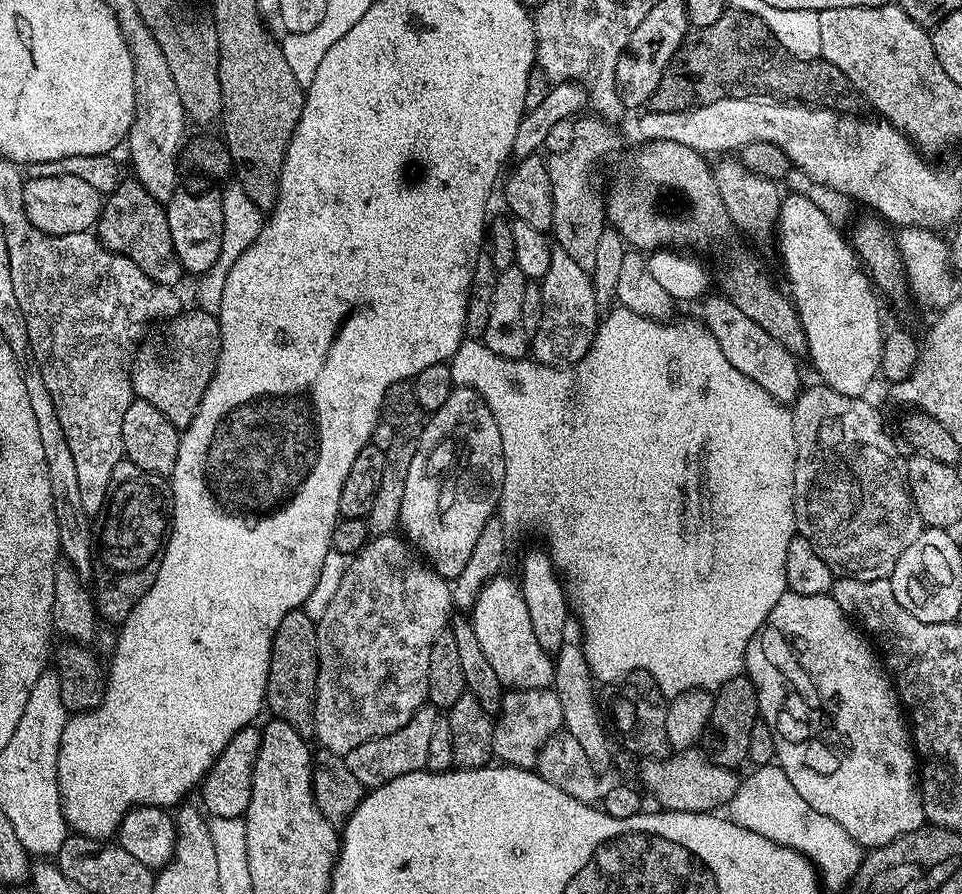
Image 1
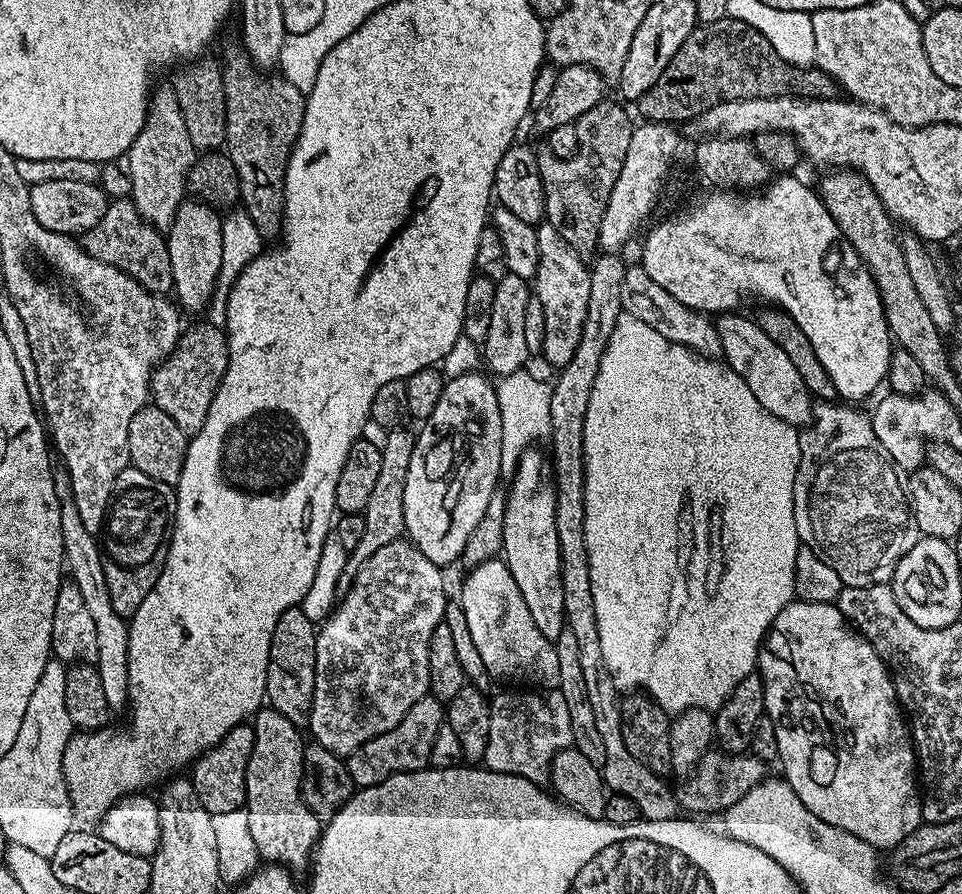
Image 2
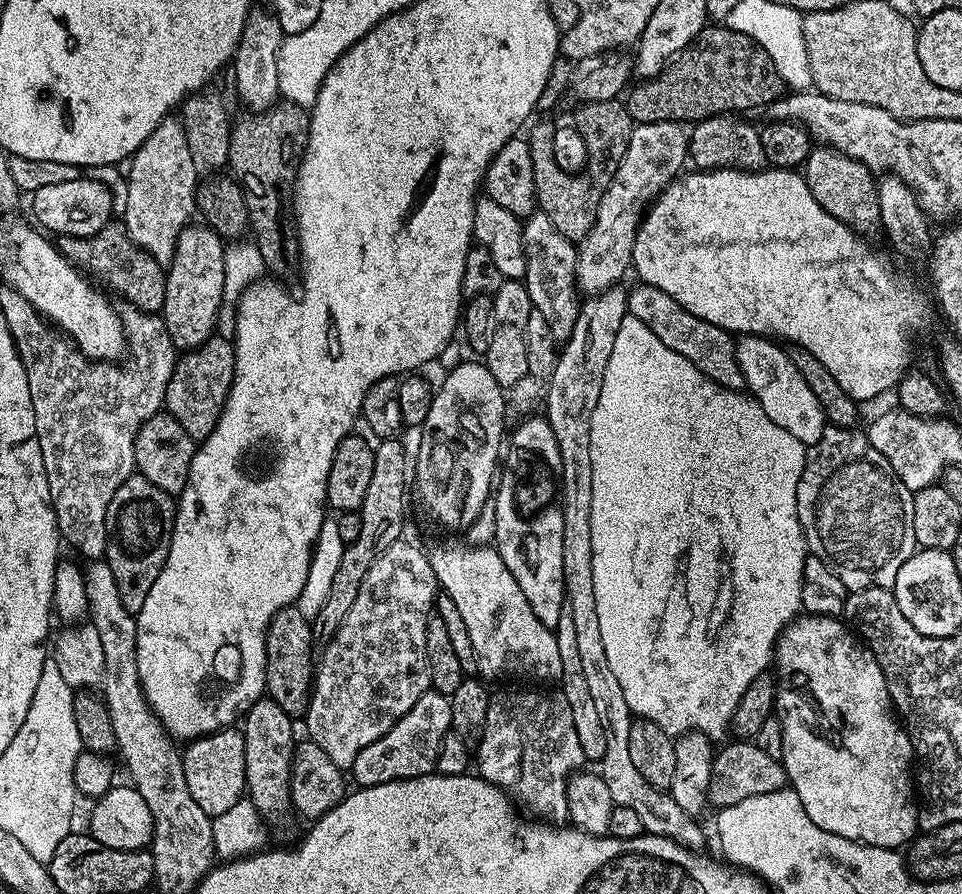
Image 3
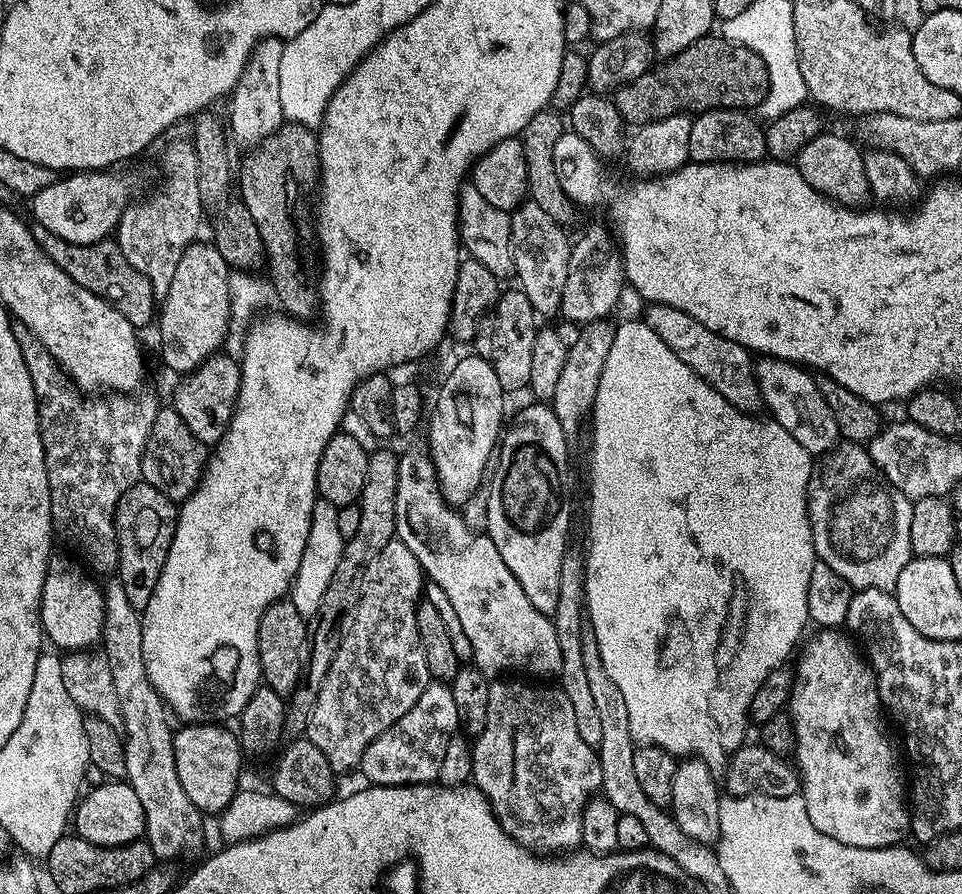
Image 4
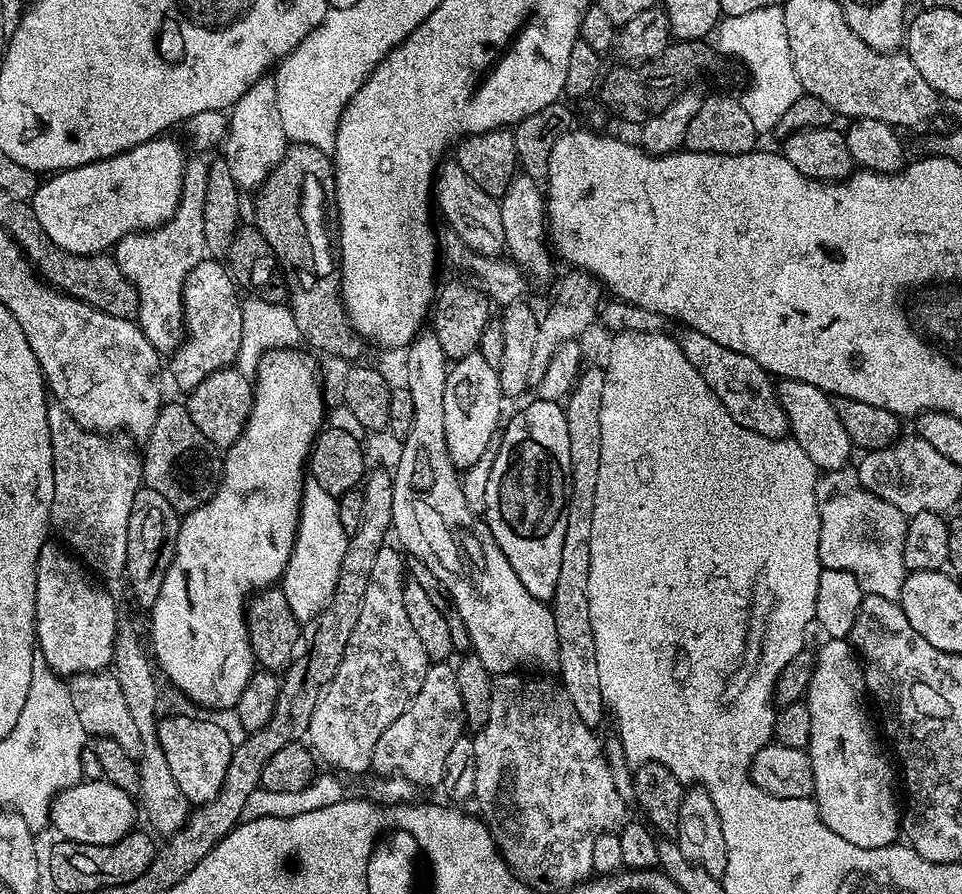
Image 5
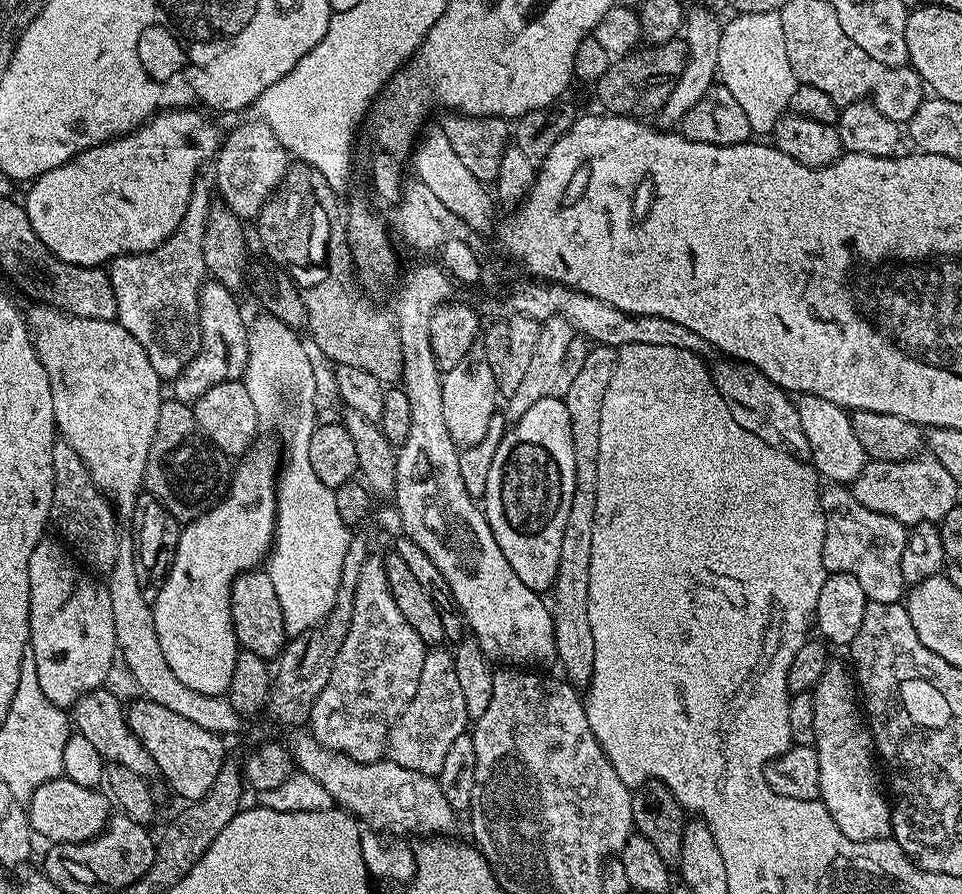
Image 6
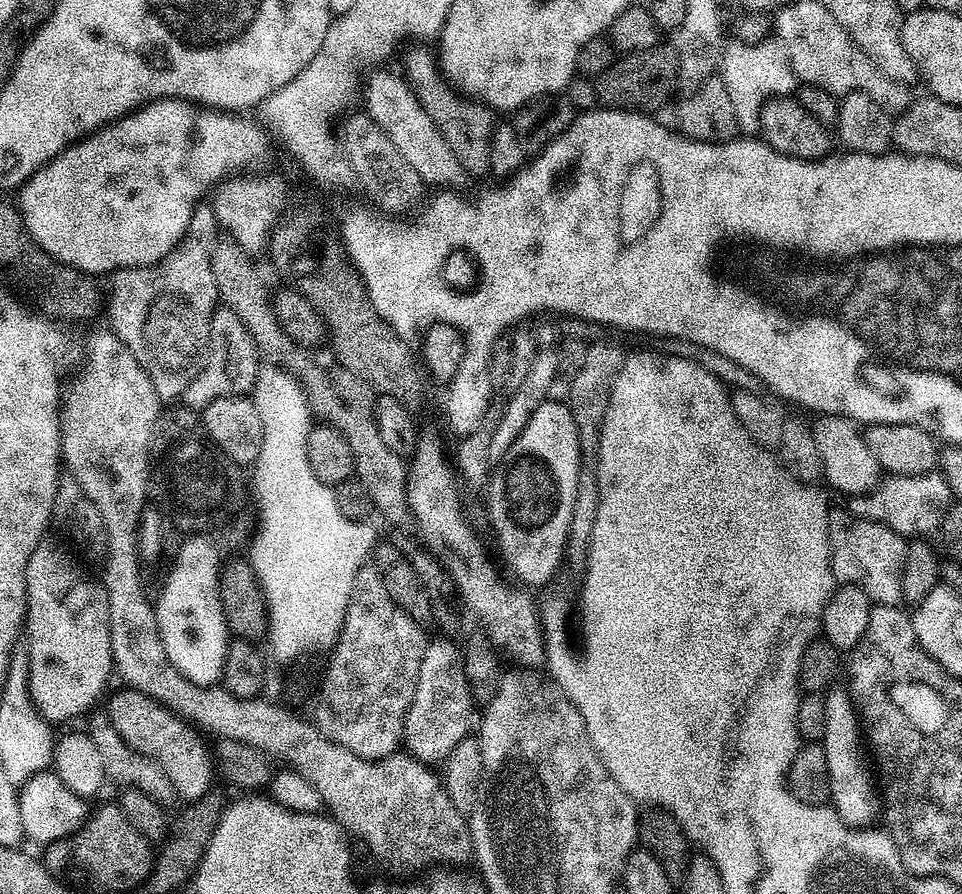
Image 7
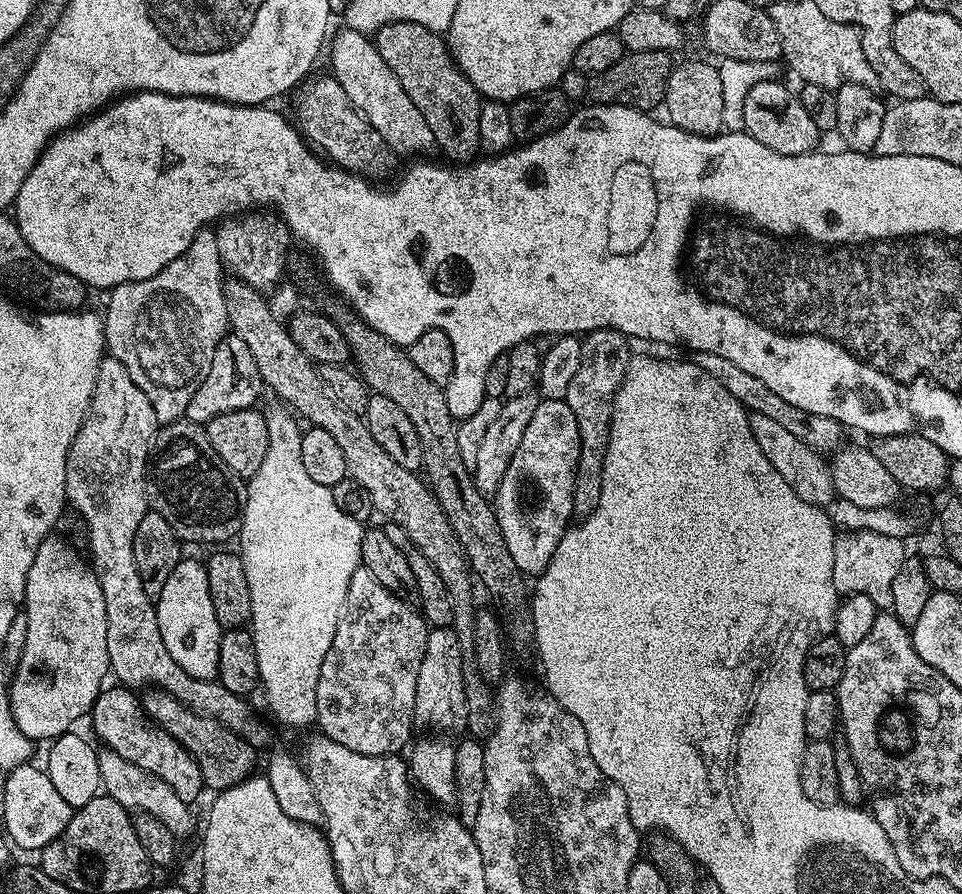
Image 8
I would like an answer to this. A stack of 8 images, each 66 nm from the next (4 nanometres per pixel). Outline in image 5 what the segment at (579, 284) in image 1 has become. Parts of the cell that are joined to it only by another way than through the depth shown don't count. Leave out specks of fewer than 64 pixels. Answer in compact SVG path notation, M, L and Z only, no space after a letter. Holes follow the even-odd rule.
M518 174L510 182L504 195L499 197L499 201L502 210L502 230L506 230L504 247L507 255L529 281L550 283L552 275L554 280L557 272L552 265L554 252L548 241L550 233L546 227L546 196L541 185L534 178Z

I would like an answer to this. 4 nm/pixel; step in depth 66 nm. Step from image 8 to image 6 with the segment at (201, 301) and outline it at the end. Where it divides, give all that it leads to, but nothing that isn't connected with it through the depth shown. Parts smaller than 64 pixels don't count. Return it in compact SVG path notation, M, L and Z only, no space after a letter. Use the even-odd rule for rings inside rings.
M197 176L178 230L174 230L162 246L149 252L116 256L106 268L118 302L116 320L138 338L150 358L150 366L154 366L162 378L175 378L200 352L198 298L200 286L206 280L202 242L206 238L206 218L213 202L213 177Z

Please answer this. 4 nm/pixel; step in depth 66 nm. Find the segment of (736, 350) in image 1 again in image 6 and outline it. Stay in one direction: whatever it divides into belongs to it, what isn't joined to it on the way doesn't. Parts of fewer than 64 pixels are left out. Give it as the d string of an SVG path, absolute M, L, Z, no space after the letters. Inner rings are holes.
M801 395L795 401L802 431L806 434L810 463L825 481L832 484L851 485L863 472L866 457L862 445L854 434L851 415L826 398Z

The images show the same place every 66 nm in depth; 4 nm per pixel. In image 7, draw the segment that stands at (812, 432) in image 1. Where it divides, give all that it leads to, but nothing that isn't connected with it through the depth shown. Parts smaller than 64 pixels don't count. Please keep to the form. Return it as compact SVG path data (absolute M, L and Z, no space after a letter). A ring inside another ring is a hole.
M841 510L841 512L831 513L828 538L832 541L832 575L841 585L853 584L855 588L861 588L868 595L869 600L877 604L899 605L901 603L903 563L906 562L909 547L905 537L877 521L860 519Z

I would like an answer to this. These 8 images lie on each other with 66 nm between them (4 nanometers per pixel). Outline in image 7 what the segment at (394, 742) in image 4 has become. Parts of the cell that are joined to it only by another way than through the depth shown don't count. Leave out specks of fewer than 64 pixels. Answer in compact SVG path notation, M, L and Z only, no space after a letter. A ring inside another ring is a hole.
M429 639L425 643L422 666L418 666L418 682L414 690L414 698L410 702L404 719L404 739L402 741L407 755L429 766L439 765L450 754L450 750L454 750L454 746L462 742L462 738L469 736L468 719L472 716L472 708L474 709L472 693L468 691L468 679L464 673L464 657L461 649L457 641L456 644L452 641L455 639L440 639L444 640Z

